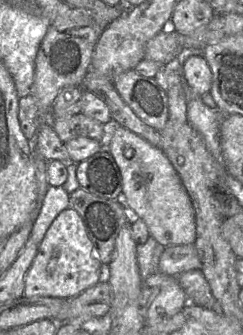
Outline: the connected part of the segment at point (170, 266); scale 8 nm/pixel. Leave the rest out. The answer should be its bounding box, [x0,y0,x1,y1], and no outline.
[158,243,201,276]

